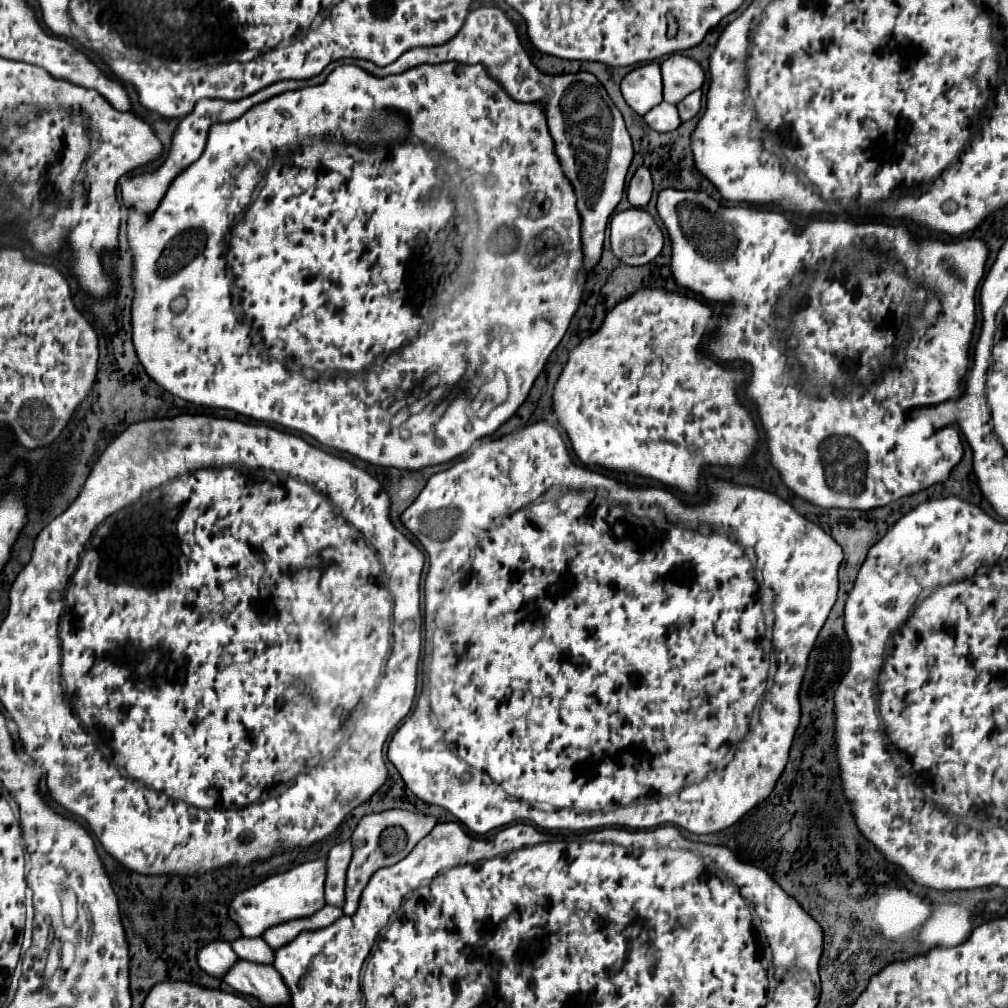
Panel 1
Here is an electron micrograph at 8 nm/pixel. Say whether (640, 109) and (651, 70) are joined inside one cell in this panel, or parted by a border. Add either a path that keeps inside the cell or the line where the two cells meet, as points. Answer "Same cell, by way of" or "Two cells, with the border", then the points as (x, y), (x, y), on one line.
Same cell, by way of (657, 89)

